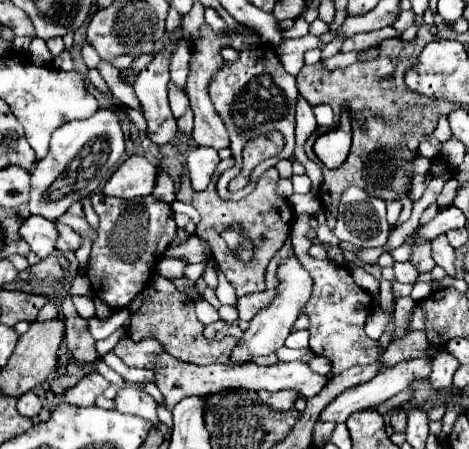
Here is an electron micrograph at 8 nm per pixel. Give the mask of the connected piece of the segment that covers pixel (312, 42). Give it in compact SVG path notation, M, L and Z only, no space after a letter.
M306 35L306 37L300 37L300 39L286 39L286 43L282 43L276 53L284 65L284 69L290 73L290 75L298 75L300 69L304 67L304 51L319 47L321 44L320 37L314 37L314 35Z

